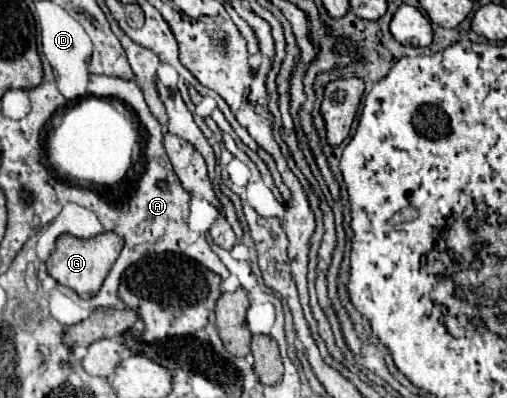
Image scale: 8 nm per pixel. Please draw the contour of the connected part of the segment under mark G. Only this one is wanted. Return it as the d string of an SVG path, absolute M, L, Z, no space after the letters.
M103 232L99 236L81 240L69 234L61 234L55 242L55 250L47 258L47 272L63 286L73 288L81 298L91 298L99 292L103 280L107 278L111 266L115 264L119 252L123 248L123 240L113 232Z

